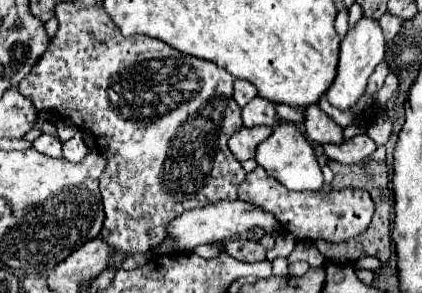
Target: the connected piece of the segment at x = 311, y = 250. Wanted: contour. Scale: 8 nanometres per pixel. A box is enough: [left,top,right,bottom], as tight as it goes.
[287,242,325,266]

